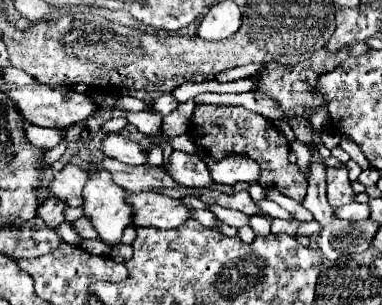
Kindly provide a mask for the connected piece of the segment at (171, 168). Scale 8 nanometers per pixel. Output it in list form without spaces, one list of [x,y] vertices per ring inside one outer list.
[[[177,150],[169,156],[165,172],[173,178],[175,184],[187,186],[187,188],[203,188],[215,183],[201,158],[195,158]]]

